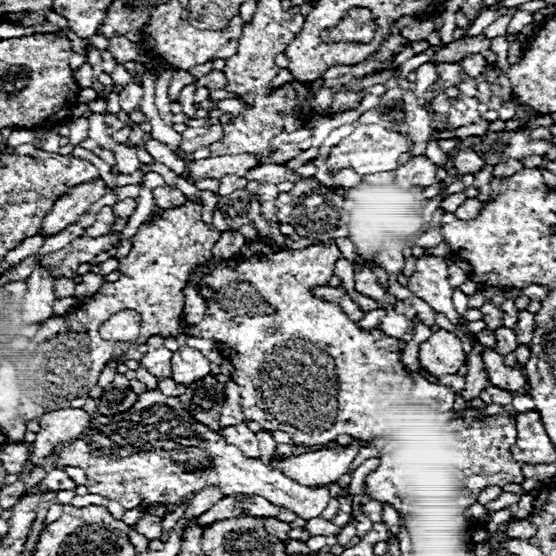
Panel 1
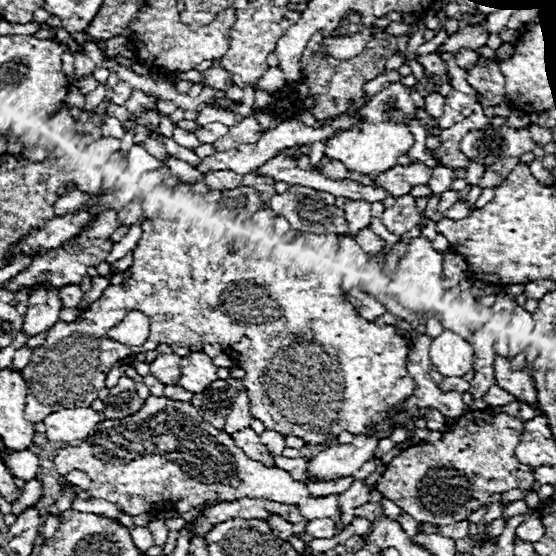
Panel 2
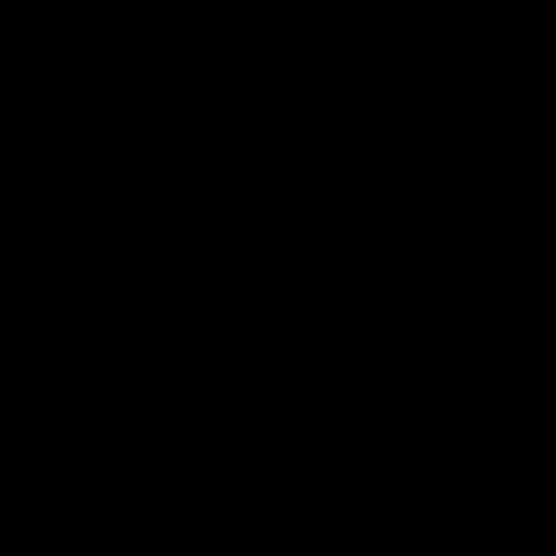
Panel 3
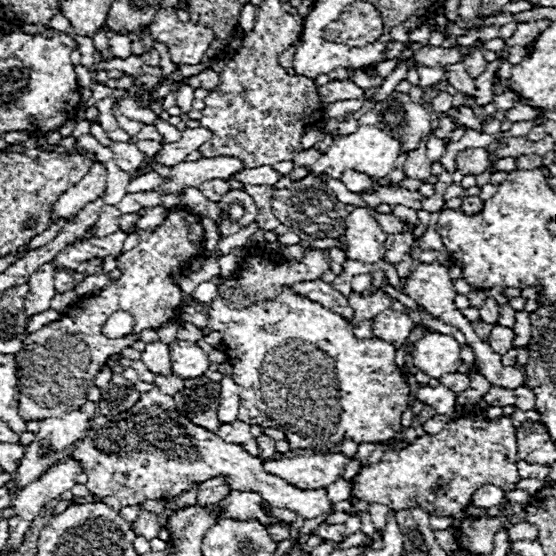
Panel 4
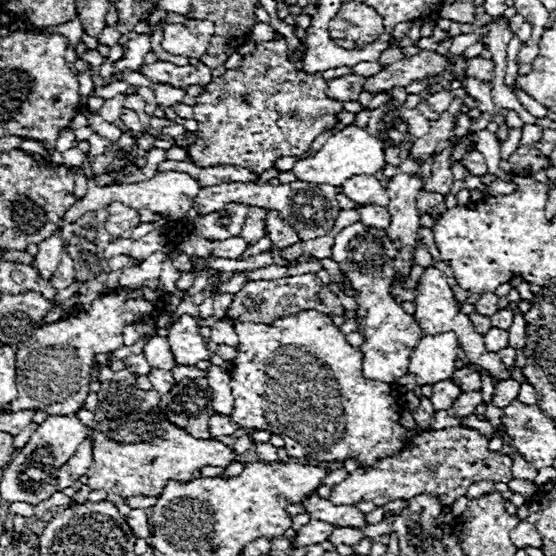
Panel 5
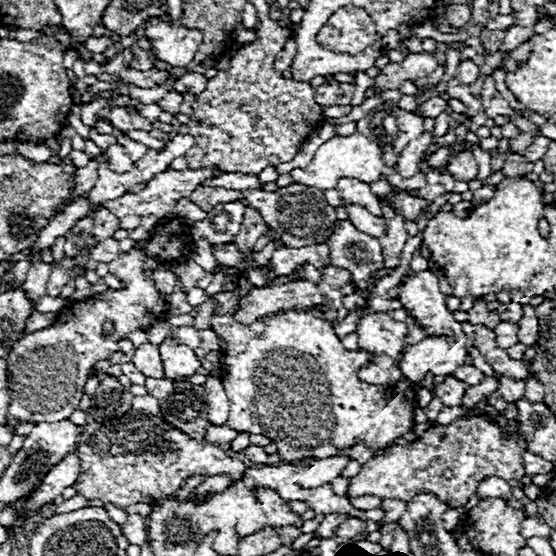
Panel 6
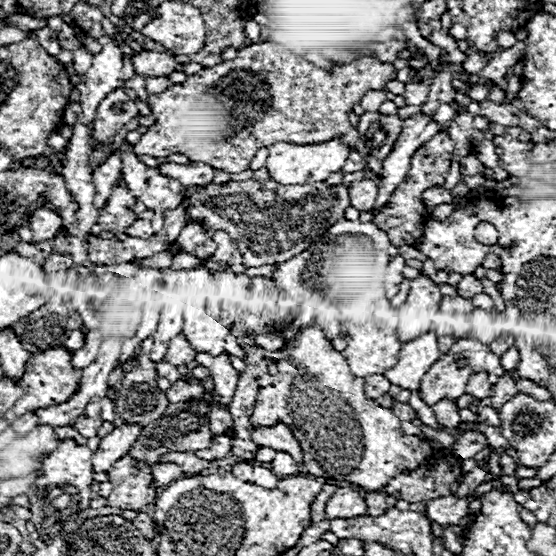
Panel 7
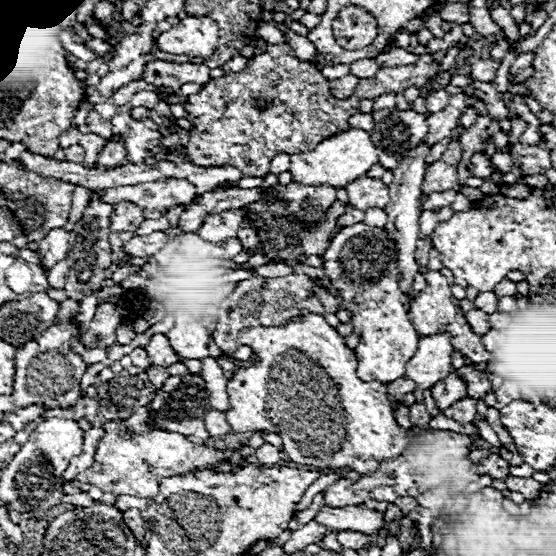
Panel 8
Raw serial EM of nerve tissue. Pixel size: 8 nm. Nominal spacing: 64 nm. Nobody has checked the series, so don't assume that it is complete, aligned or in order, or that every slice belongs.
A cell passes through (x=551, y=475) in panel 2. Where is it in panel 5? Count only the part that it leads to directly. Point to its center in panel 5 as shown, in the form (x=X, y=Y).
(x=522, y=469)

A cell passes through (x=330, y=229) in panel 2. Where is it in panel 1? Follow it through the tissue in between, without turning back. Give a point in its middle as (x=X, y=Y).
(x=314, y=212)

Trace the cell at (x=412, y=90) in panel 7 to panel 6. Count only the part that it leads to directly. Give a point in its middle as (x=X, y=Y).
(x=432, y=108)

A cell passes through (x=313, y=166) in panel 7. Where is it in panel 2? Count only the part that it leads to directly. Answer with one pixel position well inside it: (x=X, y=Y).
(x=371, y=147)

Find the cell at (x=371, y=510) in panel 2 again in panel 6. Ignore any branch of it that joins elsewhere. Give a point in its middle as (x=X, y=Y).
(x=394, y=508)

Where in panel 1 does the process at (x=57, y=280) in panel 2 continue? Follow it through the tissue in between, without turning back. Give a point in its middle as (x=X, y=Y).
(x=64, y=263)

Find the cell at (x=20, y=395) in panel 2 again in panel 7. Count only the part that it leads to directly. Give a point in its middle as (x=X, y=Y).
(x=14, y=357)

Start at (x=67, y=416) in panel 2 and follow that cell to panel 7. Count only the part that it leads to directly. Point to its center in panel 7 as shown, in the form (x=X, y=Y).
(x=57, y=498)

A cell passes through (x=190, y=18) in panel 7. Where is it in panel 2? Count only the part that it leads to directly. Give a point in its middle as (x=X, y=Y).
(x=166, y=44)

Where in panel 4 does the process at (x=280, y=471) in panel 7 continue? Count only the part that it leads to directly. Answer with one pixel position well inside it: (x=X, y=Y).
(x=266, y=448)

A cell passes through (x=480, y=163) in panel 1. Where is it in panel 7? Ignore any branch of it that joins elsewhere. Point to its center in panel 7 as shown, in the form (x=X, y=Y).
(x=472, y=166)

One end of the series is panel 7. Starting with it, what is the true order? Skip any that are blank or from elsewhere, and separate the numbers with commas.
7, 8, 5, 6, 4, 1, 2

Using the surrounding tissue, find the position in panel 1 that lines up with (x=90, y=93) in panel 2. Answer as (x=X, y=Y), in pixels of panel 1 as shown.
(x=96, y=96)

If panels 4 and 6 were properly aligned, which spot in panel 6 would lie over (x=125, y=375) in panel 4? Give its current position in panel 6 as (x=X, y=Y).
(x=116, y=380)

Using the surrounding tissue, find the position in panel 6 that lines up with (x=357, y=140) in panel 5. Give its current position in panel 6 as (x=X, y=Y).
(x=348, y=145)

